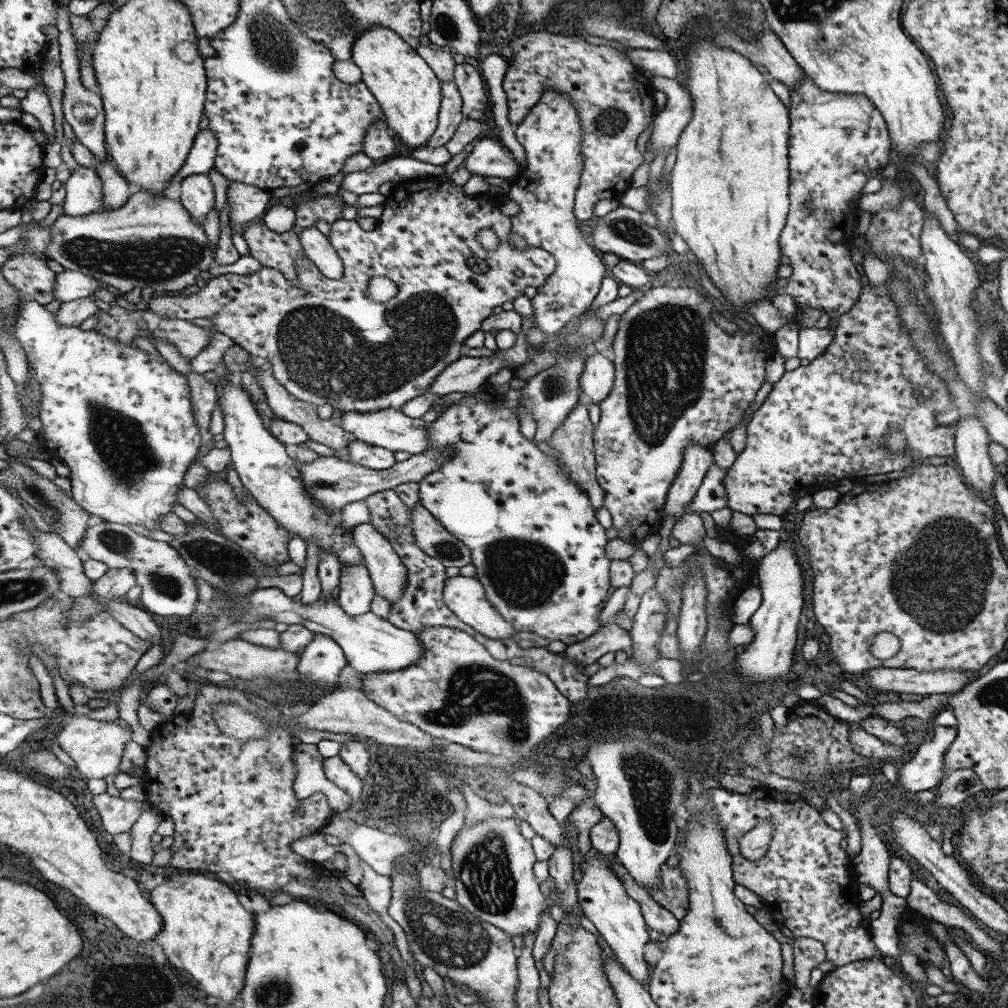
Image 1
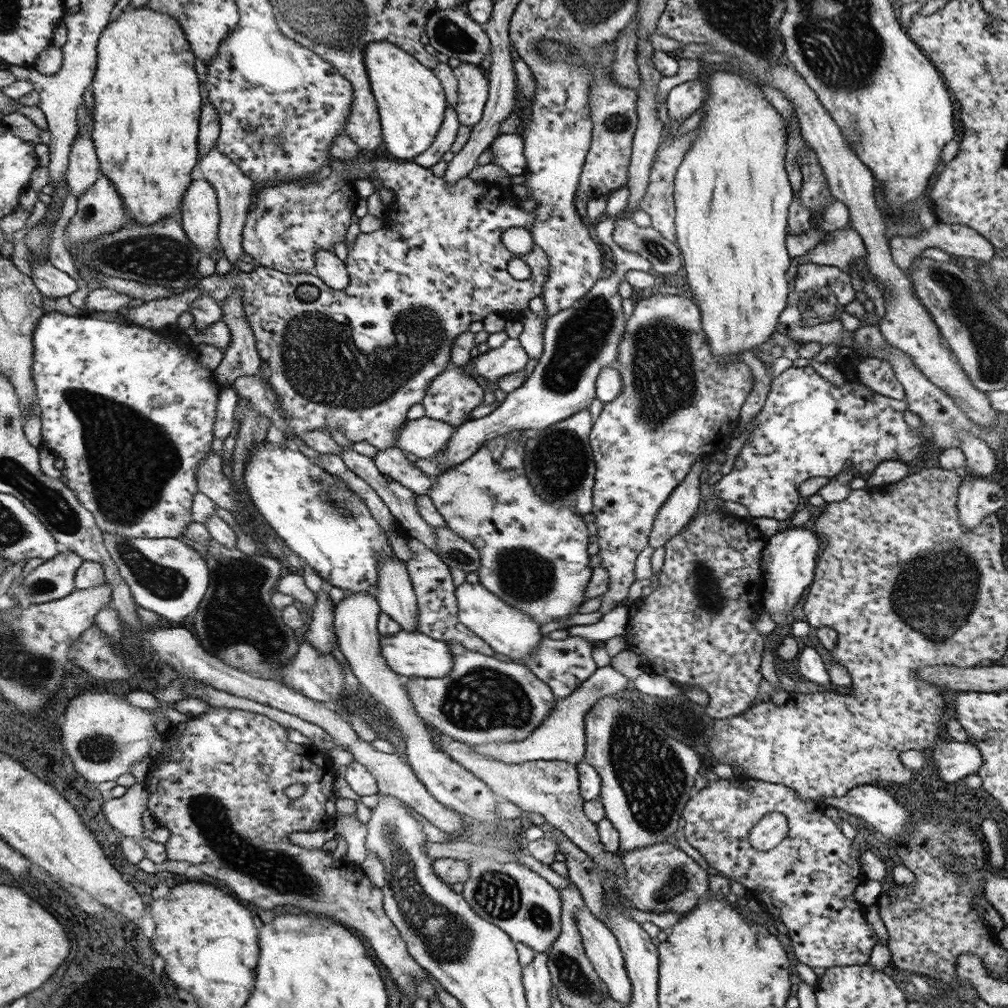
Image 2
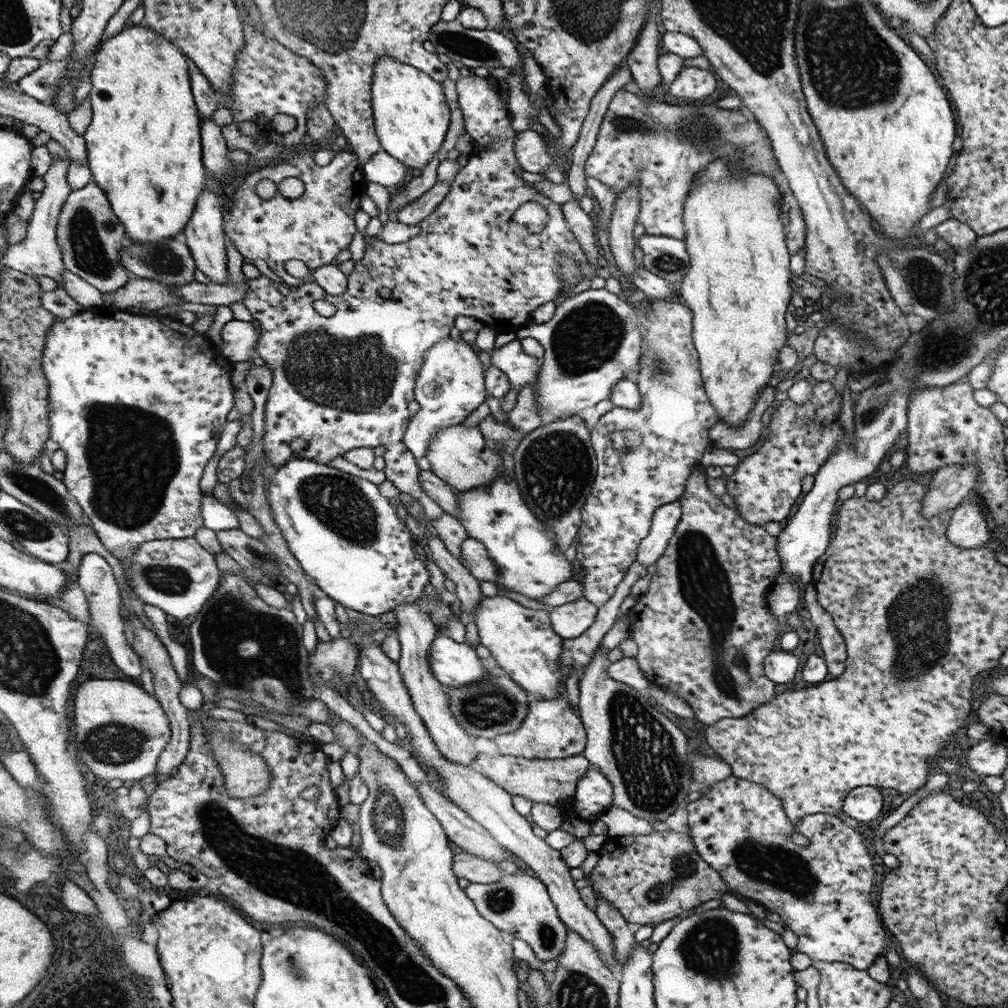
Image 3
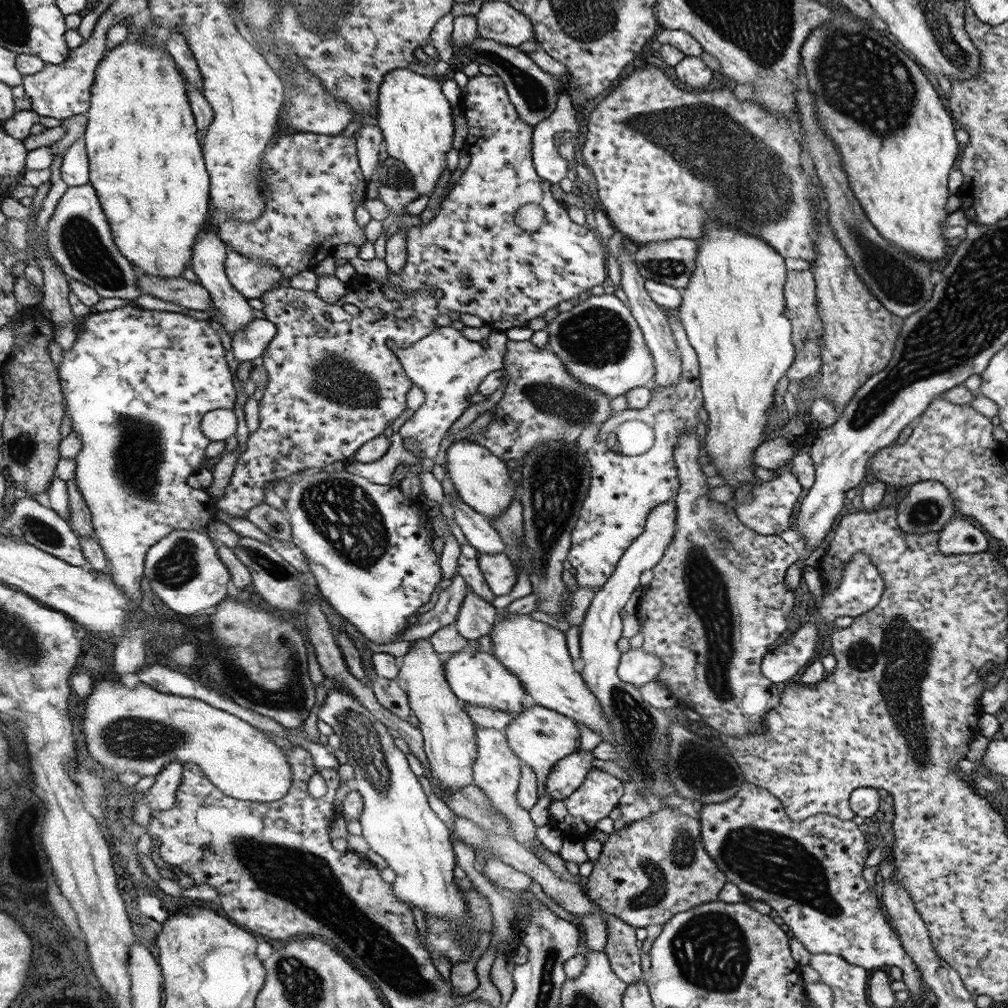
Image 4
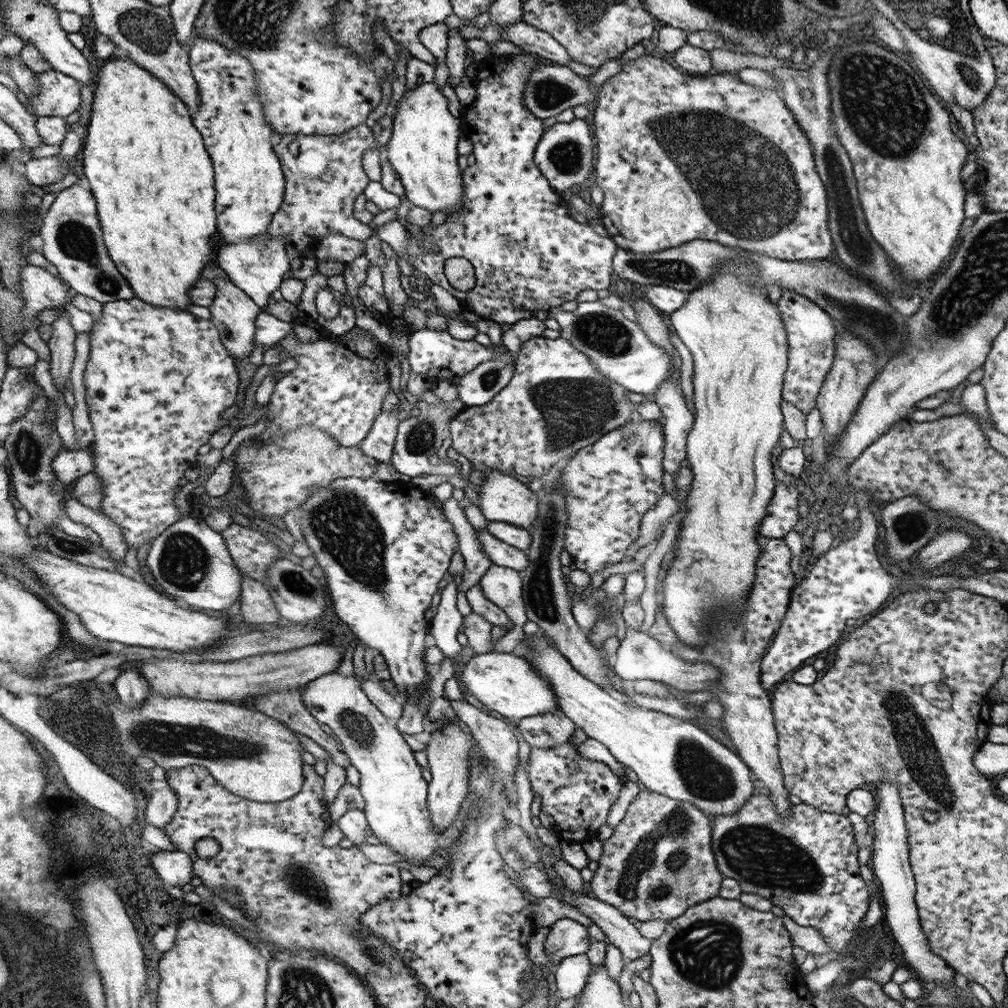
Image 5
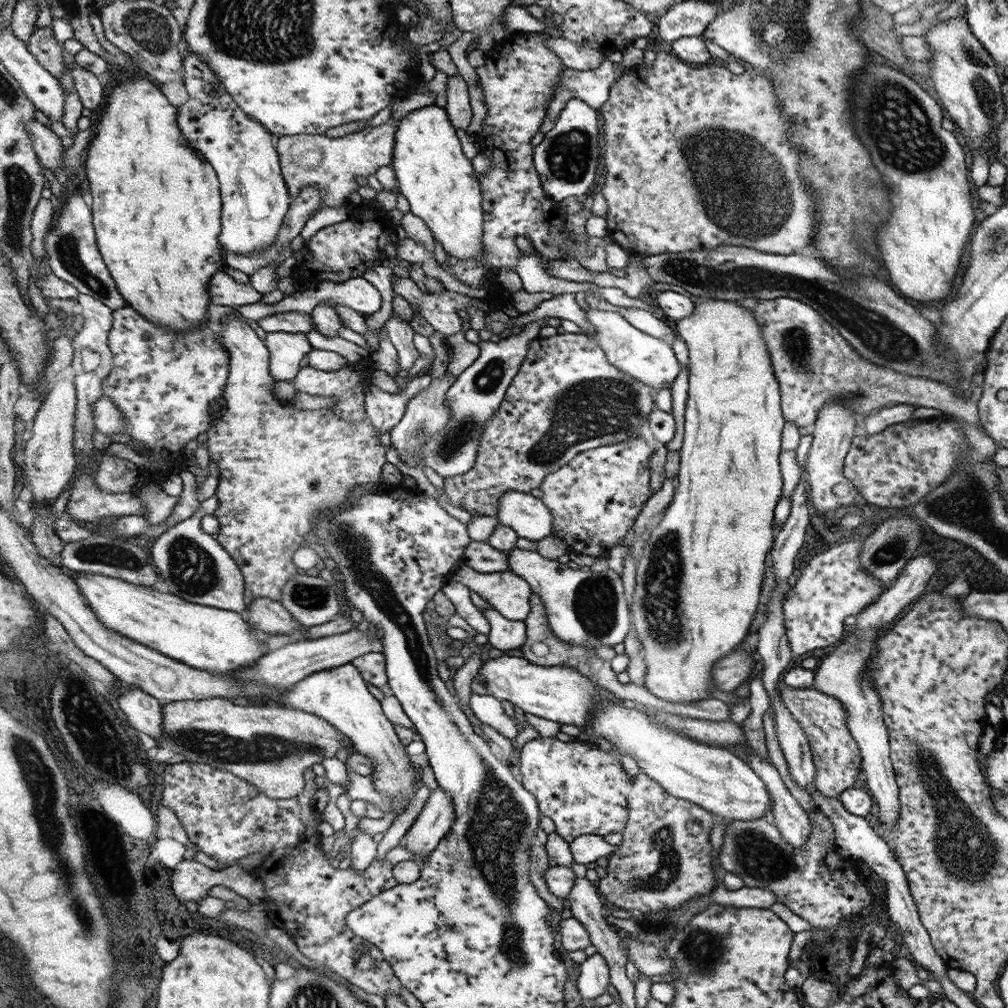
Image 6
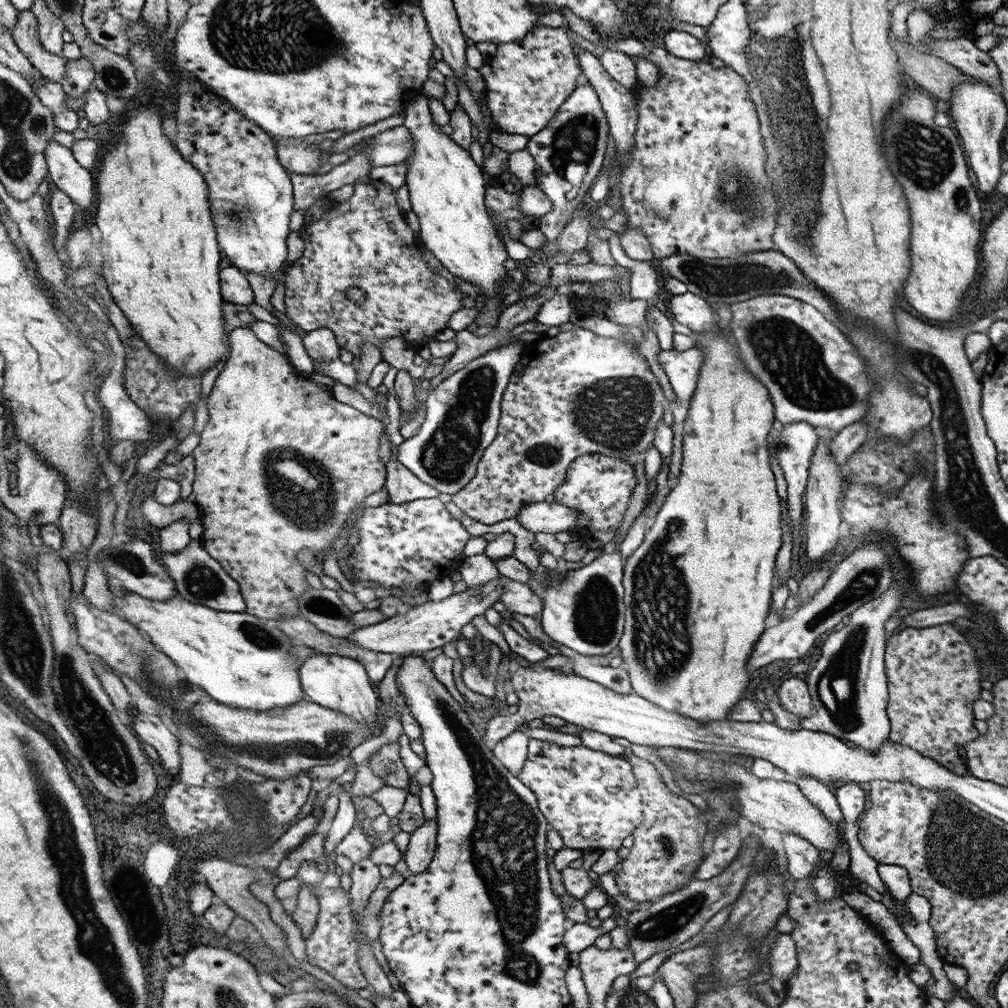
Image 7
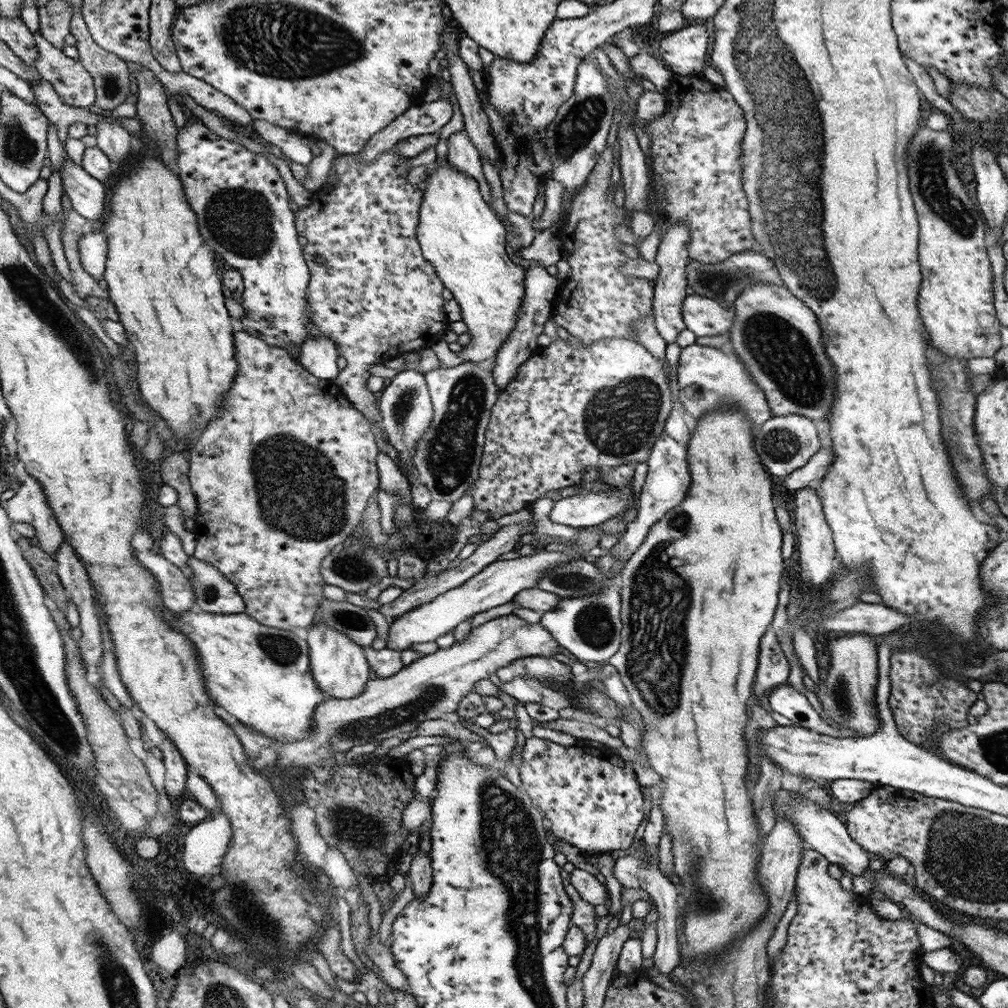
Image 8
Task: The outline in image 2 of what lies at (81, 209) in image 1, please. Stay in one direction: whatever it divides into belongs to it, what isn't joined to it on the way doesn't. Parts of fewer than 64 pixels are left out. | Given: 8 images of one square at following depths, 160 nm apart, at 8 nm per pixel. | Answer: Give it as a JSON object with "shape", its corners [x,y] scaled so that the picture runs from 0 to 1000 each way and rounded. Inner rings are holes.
{"shape":[[[76,134],[65,171],[67,188],[76,195],[89,191],[90,186],[99,175],[100,165],[91,137]]]}

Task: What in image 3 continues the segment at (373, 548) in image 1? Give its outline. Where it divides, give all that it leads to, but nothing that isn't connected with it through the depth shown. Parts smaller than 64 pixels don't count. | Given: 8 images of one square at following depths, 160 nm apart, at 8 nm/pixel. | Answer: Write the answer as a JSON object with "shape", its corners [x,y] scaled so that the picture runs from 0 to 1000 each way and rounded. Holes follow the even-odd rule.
{"shape":[[[401,598],[392,605],[394,632],[398,639],[398,652],[396,653],[396,666],[404,679],[408,688],[409,700],[415,706],[429,736],[433,738],[437,748],[446,756],[458,758],[458,760],[470,760],[470,754],[475,746],[470,743],[472,731],[464,729],[460,722],[456,721],[447,704],[447,690],[443,688],[442,681],[432,673],[428,665],[427,651],[429,636],[435,631],[431,615],[426,608],[421,608],[412,598]]]}

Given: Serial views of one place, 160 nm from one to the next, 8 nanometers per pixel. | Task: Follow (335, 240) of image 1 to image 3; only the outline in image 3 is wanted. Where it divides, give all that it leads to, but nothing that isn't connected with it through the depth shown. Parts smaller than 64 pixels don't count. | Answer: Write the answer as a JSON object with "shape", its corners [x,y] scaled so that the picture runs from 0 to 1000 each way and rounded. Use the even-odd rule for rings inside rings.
{"shape":[[[469,70],[465,75],[456,74],[452,83],[455,104],[460,118],[460,129],[470,138],[471,149],[465,153],[463,164],[453,171],[447,183],[445,192],[440,195],[440,198],[437,199],[437,202],[434,202],[434,205],[425,213],[423,218],[415,220],[414,224],[417,225],[417,232],[413,232],[411,236],[398,242],[383,242],[379,237],[371,239],[371,242],[365,242],[361,254],[352,260],[351,269],[344,274],[344,288],[340,292],[324,292],[313,280],[305,281],[302,279],[296,284],[280,283],[272,280],[272,278],[268,278],[263,273],[258,273],[255,276],[246,277],[248,288],[246,288],[246,294],[240,300],[240,303],[244,304],[249,310],[251,315],[258,319],[259,326],[255,342],[256,353],[264,360],[263,363],[271,371],[271,381],[268,384],[266,397],[263,401],[263,432],[257,442],[263,448],[265,458],[268,457],[271,460],[272,466],[277,462],[285,460],[292,453],[303,454],[324,461],[333,452],[339,452],[339,450],[349,445],[365,444],[366,442],[383,442],[380,454],[382,456],[384,476],[389,478],[397,488],[409,490],[409,494],[413,494],[413,498],[419,500],[419,504],[422,505],[422,509],[427,516],[438,513],[440,506],[433,499],[433,496],[427,495],[420,487],[420,483],[416,481],[417,465],[413,459],[412,451],[409,450],[408,446],[405,446],[402,438],[404,425],[408,417],[406,401],[412,397],[412,381],[415,377],[417,364],[421,362],[421,352],[424,351],[424,347],[427,347],[434,339],[439,338],[446,331],[446,327],[450,323],[450,315],[453,313],[468,313],[468,315],[477,318],[480,323],[486,324],[493,331],[502,331],[502,329],[506,328],[512,330],[517,325],[520,325],[521,323],[518,319],[526,317],[526,312],[532,308],[532,304],[549,299],[563,288],[563,280],[562,276],[559,276],[560,256],[567,256],[567,258],[573,260],[577,278],[579,276],[587,278],[588,275],[592,274],[590,271],[592,269],[591,262],[587,261],[585,255],[580,255],[574,240],[566,230],[560,213],[558,213],[556,202],[550,201],[537,191],[532,191],[528,188],[528,182],[520,180],[514,175],[514,170],[518,169],[518,164],[514,160],[514,154],[512,154],[511,149],[514,130],[507,125],[507,121],[510,118],[508,117],[507,110],[500,103],[496,86],[494,84],[490,85],[484,79],[480,79],[480,76],[474,76]],[[378,149],[359,163],[360,172],[366,181],[375,181],[388,190],[407,173],[409,167]],[[521,200],[533,200],[543,208],[544,221],[542,221],[540,228],[534,230],[534,232],[526,232],[510,221],[511,208],[514,208],[516,203]],[[379,286],[385,286],[387,288],[387,296],[385,298],[377,296],[375,290]],[[314,298],[322,298],[333,304],[332,312],[327,314],[317,313],[310,305],[310,301]],[[294,435],[300,435],[300,437],[305,438],[305,442],[297,449],[288,445],[290,437],[294,437]]]}

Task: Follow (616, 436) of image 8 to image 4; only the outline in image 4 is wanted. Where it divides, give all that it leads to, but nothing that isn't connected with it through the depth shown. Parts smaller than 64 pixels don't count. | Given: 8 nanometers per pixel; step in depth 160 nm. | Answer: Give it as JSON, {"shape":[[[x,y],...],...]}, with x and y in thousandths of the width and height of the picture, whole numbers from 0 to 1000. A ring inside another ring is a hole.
{"shape":[[[505,337],[502,345],[504,353],[500,355],[500,366],[504,368],[505,377],[500,391],[488,406],[488,418],[480,430],[470,430],[462,435],[484,443],[501,459],[508,454],[518,456],[528,445],[548,438],[571,438],[585,419],[597,423],[610,411],[605,405],[607,395],[568,375],[552,349],[525,337]]]}

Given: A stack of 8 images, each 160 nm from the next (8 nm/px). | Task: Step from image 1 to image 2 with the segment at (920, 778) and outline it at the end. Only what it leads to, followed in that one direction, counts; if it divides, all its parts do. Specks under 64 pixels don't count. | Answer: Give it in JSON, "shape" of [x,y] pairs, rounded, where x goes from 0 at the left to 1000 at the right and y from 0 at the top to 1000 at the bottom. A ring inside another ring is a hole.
{"shape":[[[931,736],[924,752],[933,774],[940,777],[951,777],[958,770],[970,768],[976,758],[972,745],[960,736]]]}

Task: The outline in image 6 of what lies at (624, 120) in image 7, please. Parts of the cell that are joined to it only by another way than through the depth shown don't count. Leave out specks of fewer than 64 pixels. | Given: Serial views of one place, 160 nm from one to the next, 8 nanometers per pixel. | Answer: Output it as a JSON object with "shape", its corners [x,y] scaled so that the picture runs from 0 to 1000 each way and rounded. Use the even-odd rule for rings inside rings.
{"shape":[[[543,36],[546,49],[551,51],[562,64],[562,67],[584,70],[592,68],[602,57],[598,52],[583,48],[578,44],[562,40],[558,37]]]}

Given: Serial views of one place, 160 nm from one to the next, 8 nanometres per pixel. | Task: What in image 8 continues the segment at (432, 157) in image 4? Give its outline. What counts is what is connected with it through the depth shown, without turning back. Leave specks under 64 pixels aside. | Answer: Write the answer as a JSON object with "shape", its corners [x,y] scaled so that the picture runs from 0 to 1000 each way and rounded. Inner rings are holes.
{"shape":[[[444,160],[425,166],[423,187],[420,188],[420,198],[416,208],[415,239],[419,246],[421,257],[432,266],[440,284],[450,293],[450,298],[457,306],[458,319],[464,324],[468,337],[453,351],[445,346],[440,336],[432,339],[428,346],[433,351],[440,365],[450,365],[460,359],[487,360],[495,350],[500,339],[510,329],[520,295],[523,294],[520,266],[512,264],[502,254],[500,240],[500,224],[486,208],[486,204],[478,196],[475,181],[464,172],[450,167]]]}

